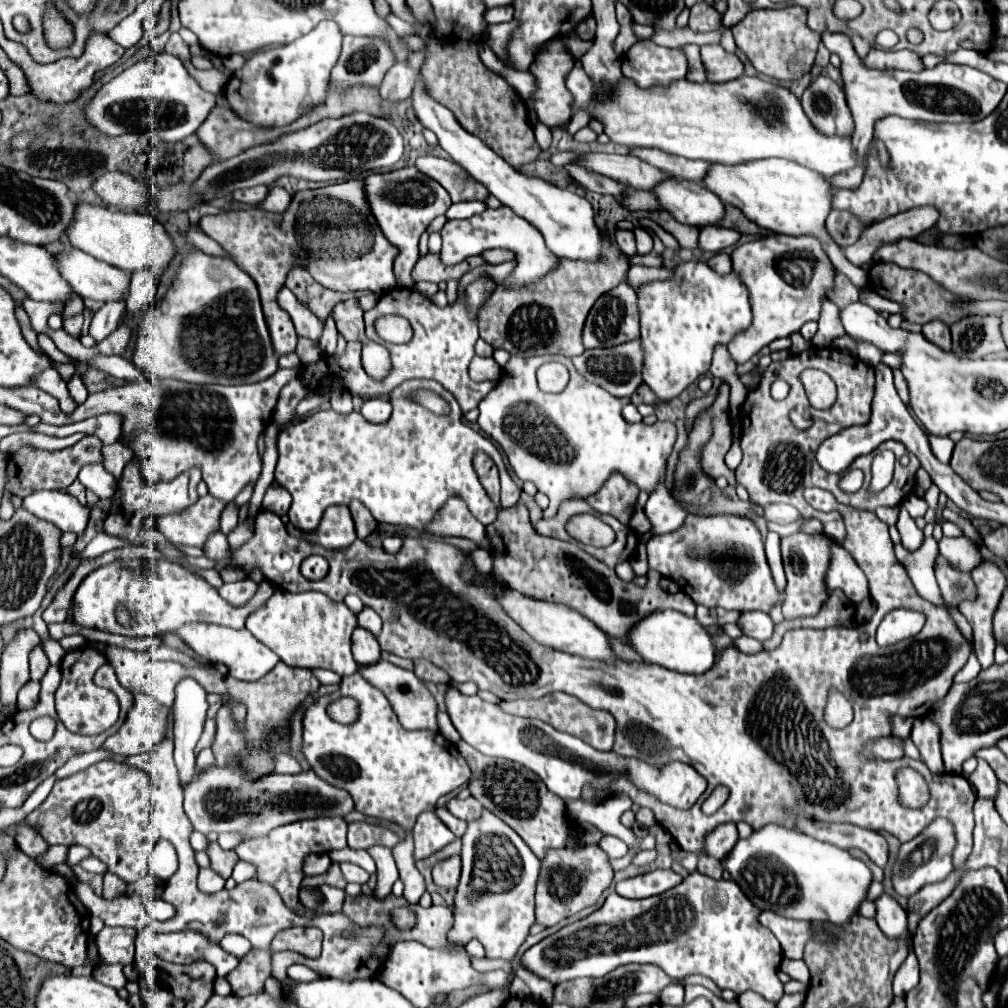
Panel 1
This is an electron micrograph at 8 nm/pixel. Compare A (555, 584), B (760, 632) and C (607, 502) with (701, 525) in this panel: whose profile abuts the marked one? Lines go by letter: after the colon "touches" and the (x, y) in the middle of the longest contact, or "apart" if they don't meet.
A: touches (689, 596)
B: touches (753, 610)
C: apart

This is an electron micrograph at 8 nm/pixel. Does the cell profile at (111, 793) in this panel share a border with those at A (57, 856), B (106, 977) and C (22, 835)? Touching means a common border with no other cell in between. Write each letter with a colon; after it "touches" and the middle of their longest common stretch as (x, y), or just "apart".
A: touches (59, 844)
B: apart
C: touches (38, 831)

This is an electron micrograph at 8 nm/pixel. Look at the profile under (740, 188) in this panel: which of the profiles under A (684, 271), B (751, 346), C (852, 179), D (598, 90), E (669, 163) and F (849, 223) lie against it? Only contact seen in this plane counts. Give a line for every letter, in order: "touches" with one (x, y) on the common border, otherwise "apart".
A: apart
B: touches (792, 235)
C: touches (831, 183)
D: touches (775, 157)
E: touches (707, 171)
F: touches (827, 217)

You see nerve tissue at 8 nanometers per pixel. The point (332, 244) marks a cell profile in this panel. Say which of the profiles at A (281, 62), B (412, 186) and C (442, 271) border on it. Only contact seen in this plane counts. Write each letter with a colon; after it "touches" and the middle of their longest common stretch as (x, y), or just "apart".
A: apart
B: touches (382, 232)
C: apart

